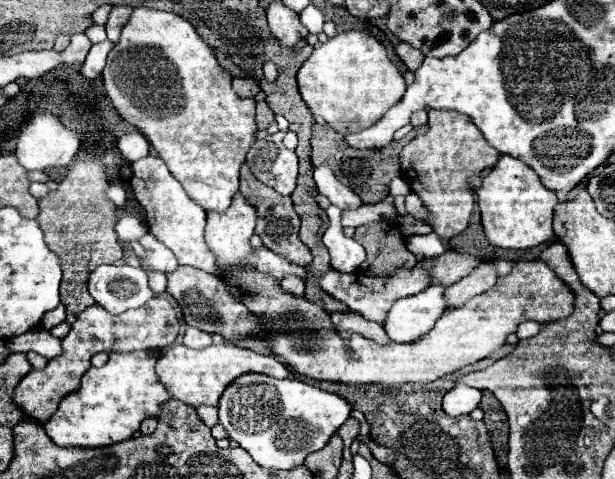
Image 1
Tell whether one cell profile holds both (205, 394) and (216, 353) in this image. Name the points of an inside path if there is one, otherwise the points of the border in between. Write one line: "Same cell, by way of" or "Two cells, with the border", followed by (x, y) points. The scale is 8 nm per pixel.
Same cell, by way of (209, 374)

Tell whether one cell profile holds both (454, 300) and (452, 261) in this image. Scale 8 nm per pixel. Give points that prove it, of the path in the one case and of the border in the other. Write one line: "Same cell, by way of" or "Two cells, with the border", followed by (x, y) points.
Two cells, with the border (446, 287), (456, 284), (465, 276), (471, 274), (482, 261)

